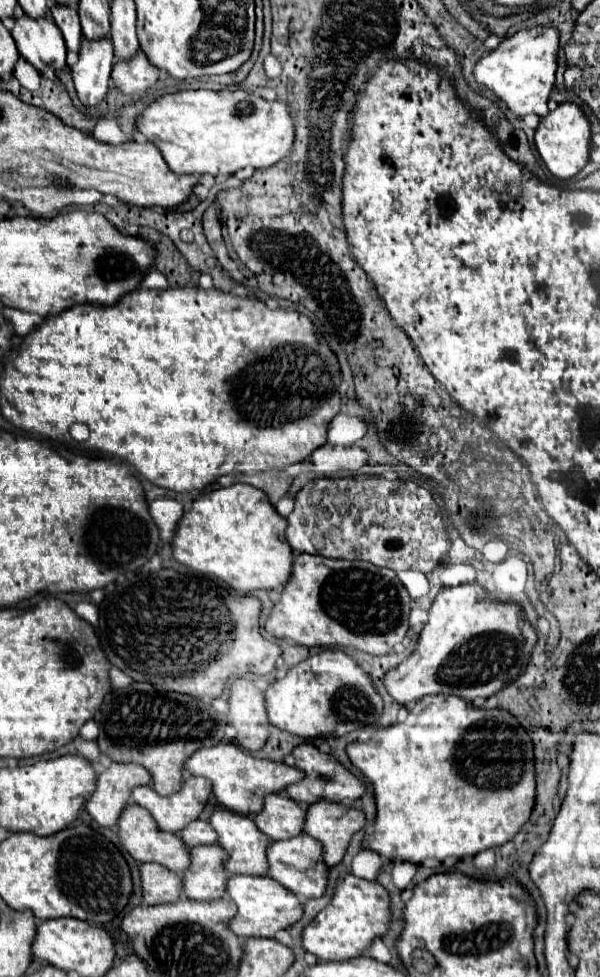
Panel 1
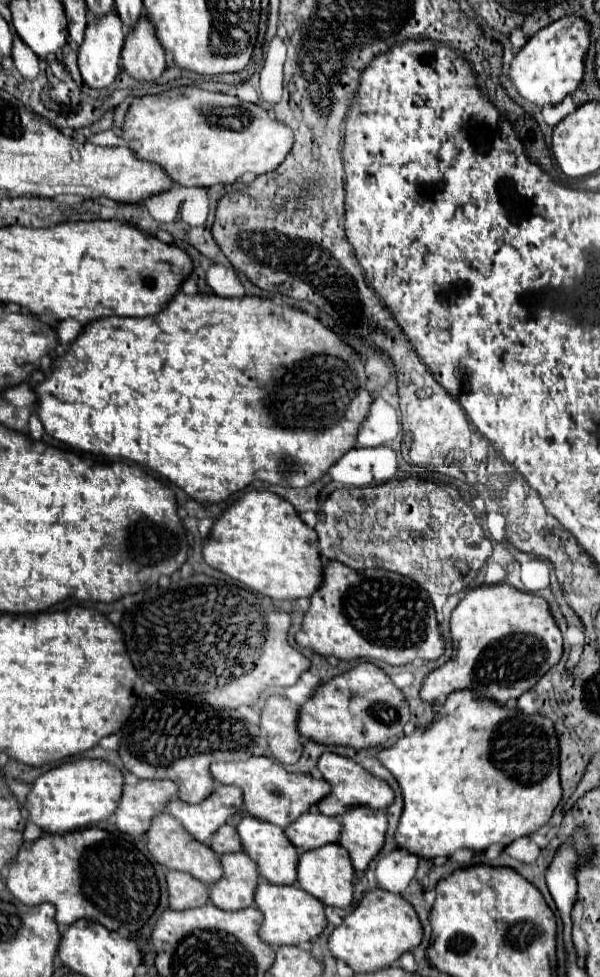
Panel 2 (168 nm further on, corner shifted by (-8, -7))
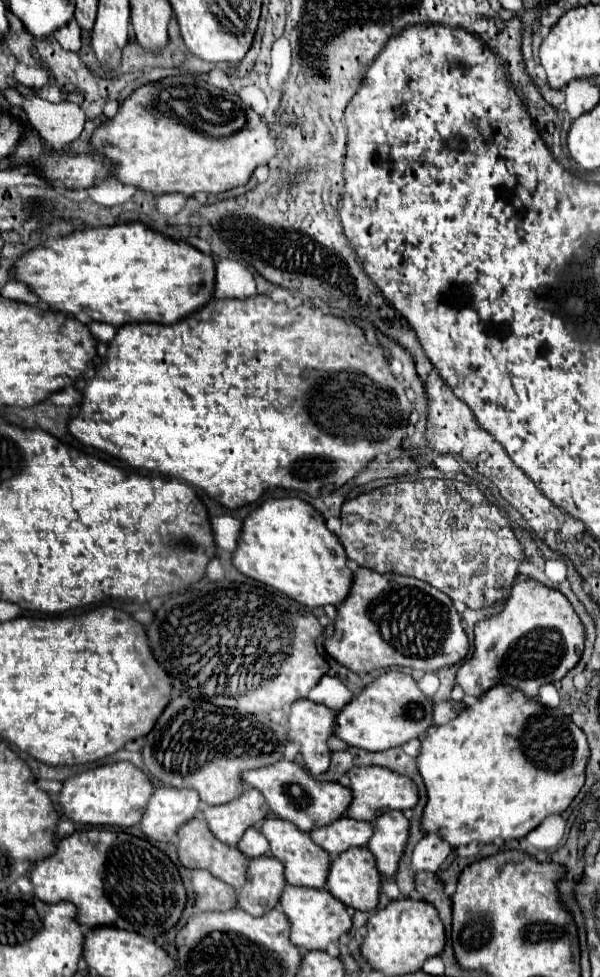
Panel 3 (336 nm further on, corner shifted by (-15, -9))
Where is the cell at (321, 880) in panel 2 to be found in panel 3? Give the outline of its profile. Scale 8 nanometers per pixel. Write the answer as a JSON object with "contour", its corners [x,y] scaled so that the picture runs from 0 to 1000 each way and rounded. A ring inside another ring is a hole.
{"contour":[[[593,867],[573,871],[567,877],[553,881],[543,910],[560,916],[570,924],[597,932],[620,932],[630,928],[633,920],[633,892],[627,887],[627,877],[610,867]]]}

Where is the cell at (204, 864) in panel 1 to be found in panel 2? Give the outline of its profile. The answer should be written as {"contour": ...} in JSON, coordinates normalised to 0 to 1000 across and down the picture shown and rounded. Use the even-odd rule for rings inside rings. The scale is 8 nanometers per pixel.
{"contour":[[[405,871],[365,877],[372,898],[348,906],[348,922],[365,930],[405,930],[422,926],[422,910],[432,904],[428,887]]]}

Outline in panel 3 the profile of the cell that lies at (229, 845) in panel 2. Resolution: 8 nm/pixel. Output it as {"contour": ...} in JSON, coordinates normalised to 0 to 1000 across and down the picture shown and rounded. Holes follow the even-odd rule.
{"contour":[[[417,846],[417,849],[407,853],[403,861],[397,863],[397,869],[400,869],[410,877],[423,879],[423,877],[437,877],[437,875],[450,873],[450,863],[447,863],[447,859],[437,855],[433,849]]]}

